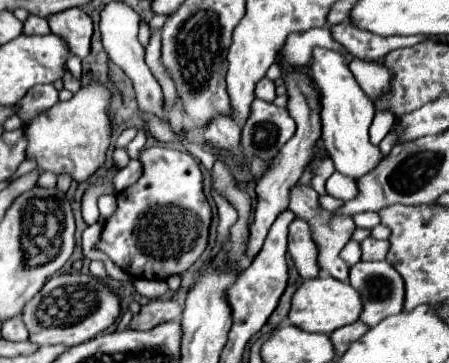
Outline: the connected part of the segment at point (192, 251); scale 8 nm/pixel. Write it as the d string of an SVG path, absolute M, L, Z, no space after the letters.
M152 146L140 152L140 162L144 172L136 184L132 184L130 188L118 194L118 208L104 224L98 248L106 252L112 258L112 262L118 264L126 274L134 278L164 280L170 274L182 274L200 258L208 242L212 212L210 212L210 204L202 194L200 166L188 152L182 152L178 148Z

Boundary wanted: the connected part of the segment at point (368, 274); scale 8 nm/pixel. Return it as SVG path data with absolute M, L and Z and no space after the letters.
M384 260L380 262L358 262L350 268L350 286L358 288L362 298L362 312L360 320L368 326L378 324L382 318L390 314L398 314L404 306L404 280L402 276Z

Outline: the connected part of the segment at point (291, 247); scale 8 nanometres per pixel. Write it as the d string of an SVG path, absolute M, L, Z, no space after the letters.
M296 218L290 224L290 234L288 234L288 252L294 260L294 266L302 278L316 278L320 268L316 262L318 250L310 238L308 224L300 218Z

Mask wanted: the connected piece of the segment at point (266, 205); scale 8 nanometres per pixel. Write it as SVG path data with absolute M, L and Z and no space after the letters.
M288 68L286 76L284 76L284 82L286 82L288 96L290 96L290 100L288 100L288 112L290 112L290 116L296 122L296 134L280 148L280 152L276 154L276 164L272 164L272 168L268 168L268 172L264 172L264 176L260 176L260 180L256 180L258 204L256 204L254 222L250 226L250 234L248 234L248 240L246 240L248 258L254 258L260 252L260 248L264 244L264 238L266 238L270 226L274 224L276 216L282 210L288 208L290 188L300 178L304 166L308 164L308 160L312 156L312 148L314 148L316 140L320 140L320 136L322 136L322 124L320 124L320 114L318 114L320 112L320 104L318 104L316 94L308 86L308 80L304 76L300 76L298 72L294 72L292 68Z

